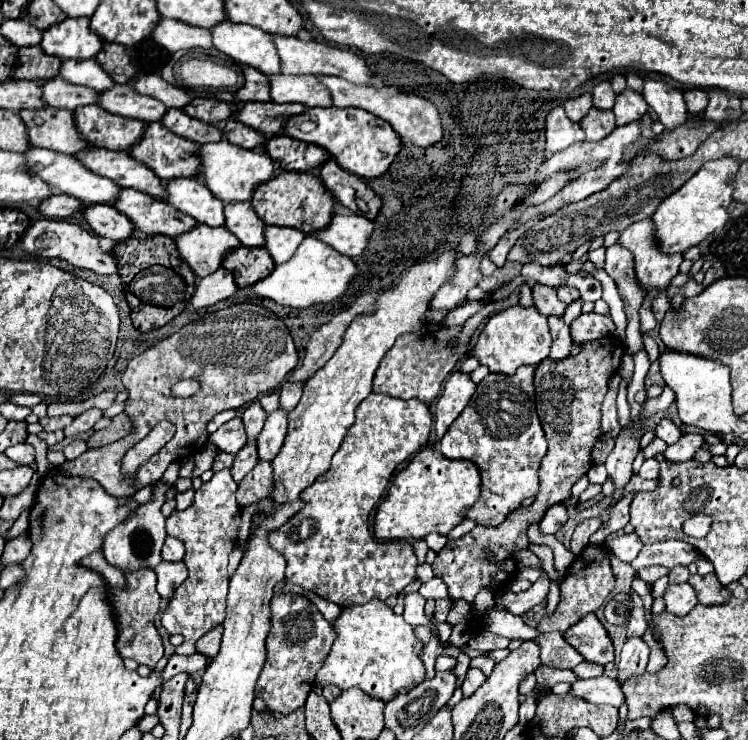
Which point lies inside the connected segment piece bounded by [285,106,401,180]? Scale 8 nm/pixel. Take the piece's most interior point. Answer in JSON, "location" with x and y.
{"location":[362,143]}

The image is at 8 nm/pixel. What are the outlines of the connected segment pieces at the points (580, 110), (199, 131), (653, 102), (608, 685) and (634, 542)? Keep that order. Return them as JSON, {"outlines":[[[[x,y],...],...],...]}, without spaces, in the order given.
{"outlines":[[[[583,94],[579,98],[571,98],[571,100],[563,102],[563,108],[573,122],[581,122],[583,116],[587,116],[587,112],[591,110],[591,106],[593,106],[591,94]]],[[[171,108],[163,120],[165,128],[169,128],[173,134],[179,134],[187,140],[193,140],[197,144],[207,144],[207,142],[221,142],[223,140],[223,130],[217,126],[209,126],[203,124],[201,120],[195,120],[191,116],[187,116],[183,110],[175,110]]],[[[645,80],[643,98],[649,104],[649,108],[659,116],[661,124],[665,128],[679,128],[679,124],[687,122],[687,108],[681,90],[677,90],[673,84],[665,80]]],[[[607,676],[577,680],[571,688],[571,694],[579,696],[591,704],[609,704],[615,708],[621,708],[623,700],[625,700],[621,684],[613,678],[607,678]]],[[[623,534],[623,536],[617,536],[613,540],[607,540],[605,542],[607,550],[617,556],[619,560],[623,562],[631,562],[643,548],[643,542],[639,540],[637,534]]]]}

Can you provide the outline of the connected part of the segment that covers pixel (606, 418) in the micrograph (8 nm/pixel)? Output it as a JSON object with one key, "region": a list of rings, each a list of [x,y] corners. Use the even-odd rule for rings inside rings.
{"region":[[[615,374],[615,376],[609,380],[609,392],[607,392],[605,402],[603,402],[601,430],[603,430],[603,434],[609,434],[611,438],[615,438],[615,436],[619,434],[619,430],[621,430],[621,426],[619,426],[619,422],[617,422],[617,406],[615,406],[619,382],[621,382],[621,376],[619,376],[619,374]]]}

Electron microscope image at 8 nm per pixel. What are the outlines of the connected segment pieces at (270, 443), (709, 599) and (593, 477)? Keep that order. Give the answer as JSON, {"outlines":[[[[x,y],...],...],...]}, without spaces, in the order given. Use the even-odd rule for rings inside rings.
{"outlines":[[[[275,410],[273,414],[267,416],[265,426],[257,438],[259,460],[271,462],[277,456],[277,452],[281,450],[285,434],[287,434],[287,412]]],[[[707,574],[707,576],[691,576],[689,584],[695,588],[697,592],[697,600],[703,606],[713,606],[713,604],[723,604],[731,598],[729,590],[717,580],[715,574]]],[[[595,464],[595,466],[591,466],[591,470],[587,472],[587,478],[589,478],[589,484],[605,484],[605,480],[607,480],[607,472],[605,472],[603,464]]]]}

